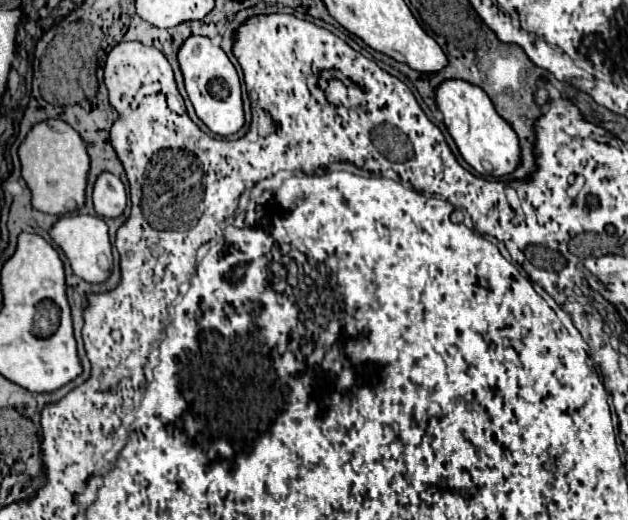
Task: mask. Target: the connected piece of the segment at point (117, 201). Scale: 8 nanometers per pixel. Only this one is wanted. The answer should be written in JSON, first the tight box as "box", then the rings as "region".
{"box":[92,171,126,217],"region":[[[104,171],[96,177],[92,189],[92,201],[98,215],[118,217],[126,207],[126,189],[116,175]]]}

